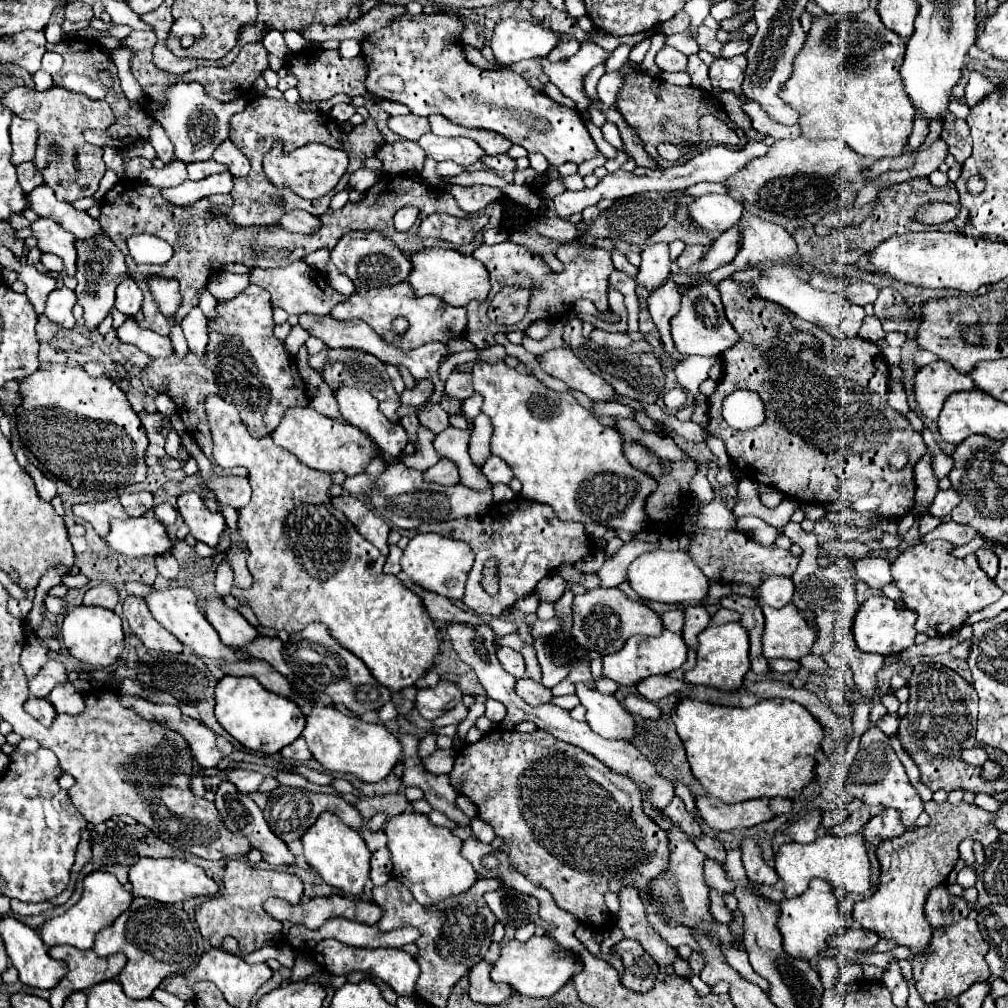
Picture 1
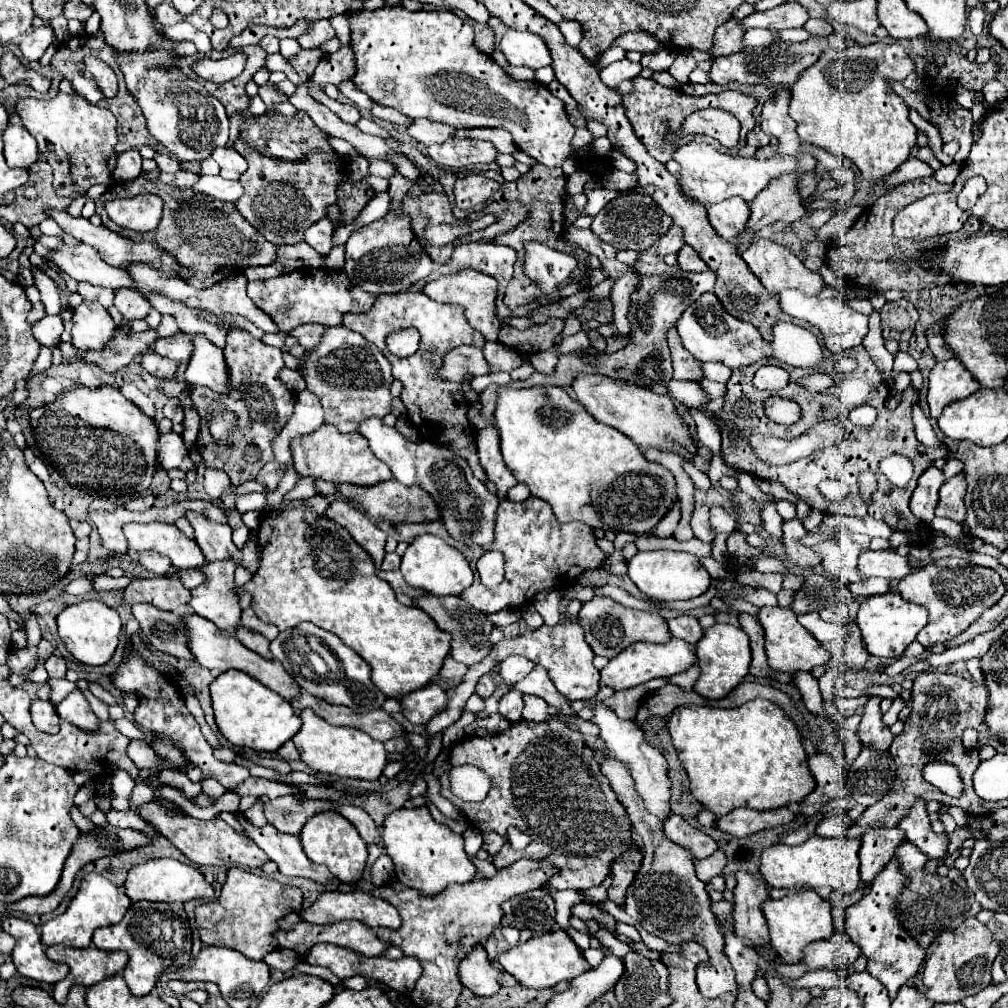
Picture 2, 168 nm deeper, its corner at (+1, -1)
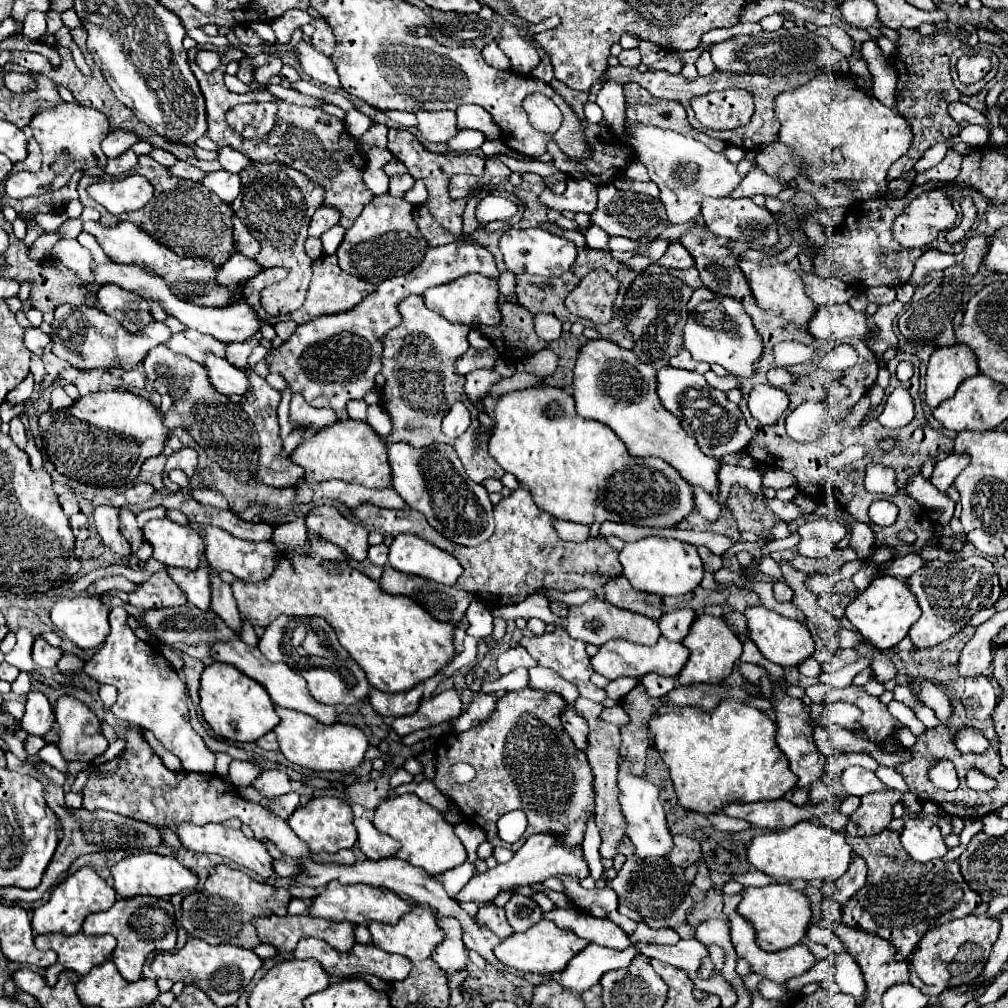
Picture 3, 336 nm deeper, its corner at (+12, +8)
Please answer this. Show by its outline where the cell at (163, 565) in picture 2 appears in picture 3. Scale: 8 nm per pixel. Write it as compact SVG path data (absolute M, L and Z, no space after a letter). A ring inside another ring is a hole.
M121 507L121 513L119 513L119 521L121 521L121 533L125 535L125 539L129 541L129 545L131 545L131 553L135 555L139 549L141 549L141 545L143 545L143 535L141 535L141 531L139 531L139 527L137 527L137 519L135 519L135 515L127 509L127 507Z

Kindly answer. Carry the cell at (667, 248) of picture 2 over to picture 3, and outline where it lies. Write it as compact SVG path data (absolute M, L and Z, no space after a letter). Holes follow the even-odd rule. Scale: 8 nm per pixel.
M635 123L631 131L627 131L625 139L637 147L639 161L647 167L651 181L659 185L659 199L665 205L669 225L695 219L699 215L703 197L725 197L741 183L737 167L725 157L725 153L715 153L693 137Z

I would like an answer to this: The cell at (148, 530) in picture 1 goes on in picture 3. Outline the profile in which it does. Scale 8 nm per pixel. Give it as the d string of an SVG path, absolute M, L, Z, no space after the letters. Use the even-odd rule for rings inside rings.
M167 517L147 521L143 537L153 545L153 557L169 567L195 569L205 553L205 543L197 529L179 525Z

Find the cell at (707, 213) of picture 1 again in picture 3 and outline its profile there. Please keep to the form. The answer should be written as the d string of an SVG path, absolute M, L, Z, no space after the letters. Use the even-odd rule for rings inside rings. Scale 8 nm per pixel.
M707 197L707 199L703 199L701 215L705 219L705 227L723 239L747 241L747 243L753 243L757 239L761 247L773 247L779 239L777 237L777 221L773 219L773 215L765 207L755 205L753 199L747 199L747 197L741 197L741 199Z

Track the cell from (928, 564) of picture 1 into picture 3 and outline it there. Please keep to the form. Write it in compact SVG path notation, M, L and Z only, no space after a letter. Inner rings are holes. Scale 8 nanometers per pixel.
M967 557L957 561L927 561L911 579L907 579L907 585L911 587L911 593L919 599L919 607L923 615L911 625L909 637L915 643L917 649L933 647L955 633L959 633L971 615L975 615L981 609L993 607L993 603L1001 597L1001 585L999 577L995 573L995 567L985 557Z

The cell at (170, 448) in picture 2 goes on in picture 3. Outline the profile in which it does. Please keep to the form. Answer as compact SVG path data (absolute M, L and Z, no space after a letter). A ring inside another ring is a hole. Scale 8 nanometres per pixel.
M181 447L173 455L169 455L165 463L165 471L177 469L177 467L183 469L187 475L193 475L197 471L197 451L191 447Z

